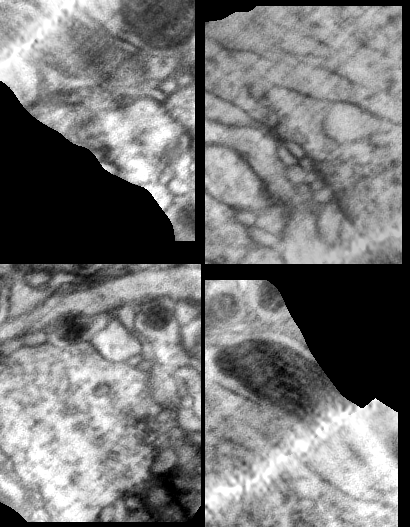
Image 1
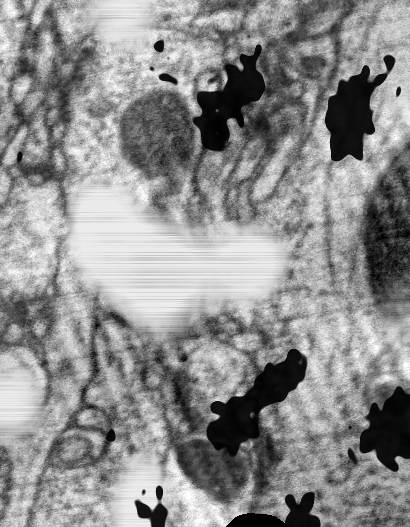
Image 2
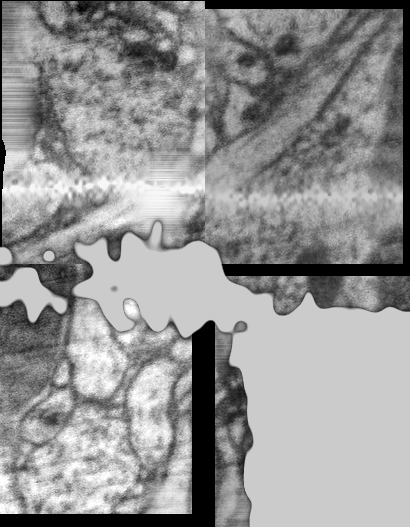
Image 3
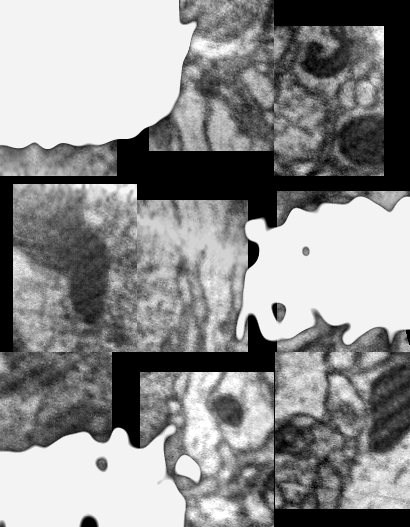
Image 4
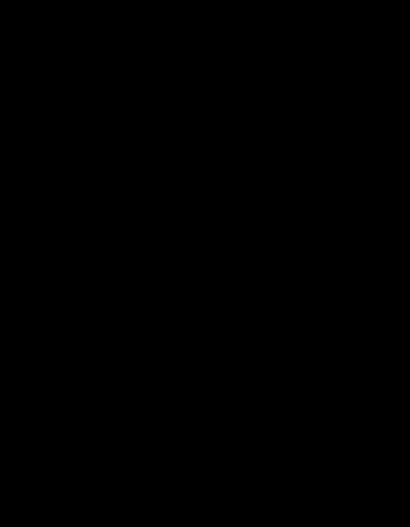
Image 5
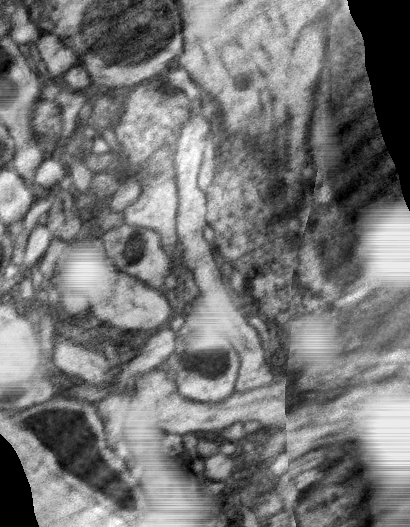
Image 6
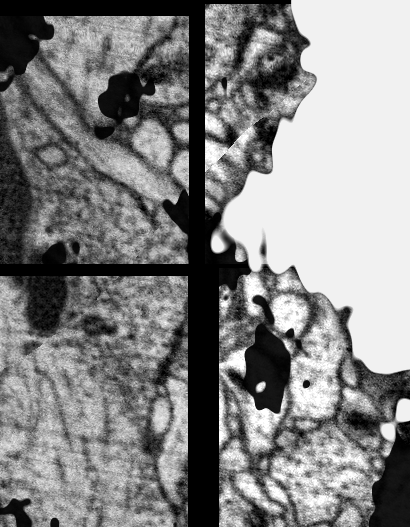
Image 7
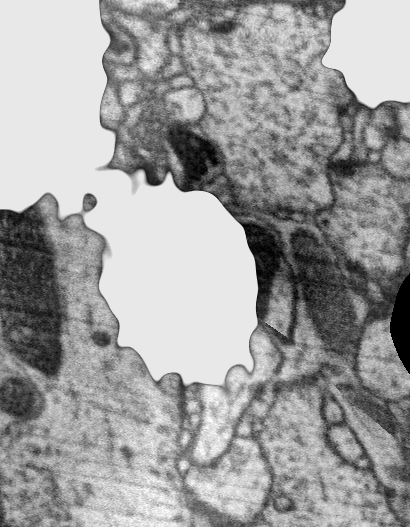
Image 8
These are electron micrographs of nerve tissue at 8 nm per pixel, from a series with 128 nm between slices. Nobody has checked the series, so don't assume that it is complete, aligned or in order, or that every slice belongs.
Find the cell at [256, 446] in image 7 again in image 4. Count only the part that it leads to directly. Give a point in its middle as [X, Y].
[242, 402]

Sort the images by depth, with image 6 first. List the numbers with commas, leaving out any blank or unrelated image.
6, 4, 7, 3, 1, 8, 2

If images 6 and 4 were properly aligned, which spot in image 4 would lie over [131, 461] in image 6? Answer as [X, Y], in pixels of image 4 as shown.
[342, 436]

